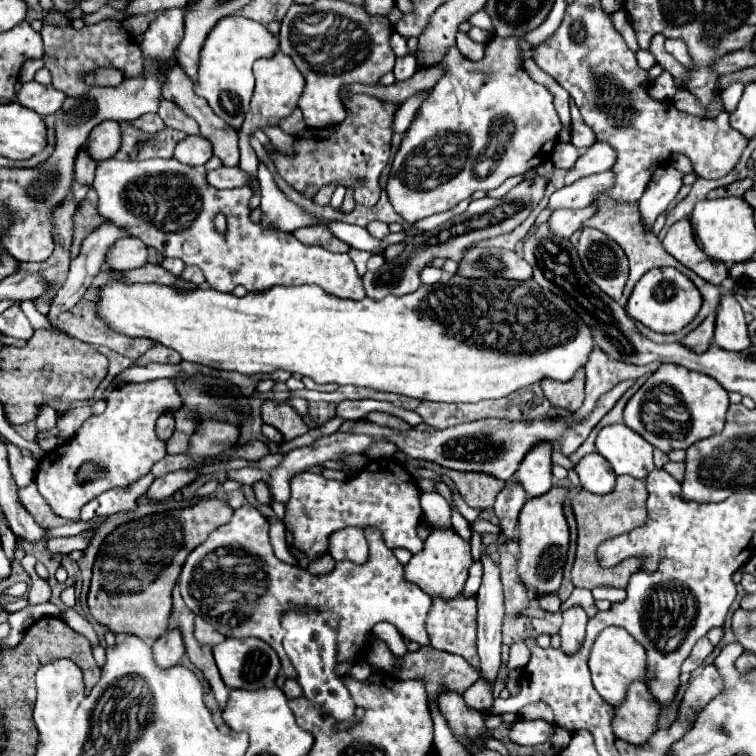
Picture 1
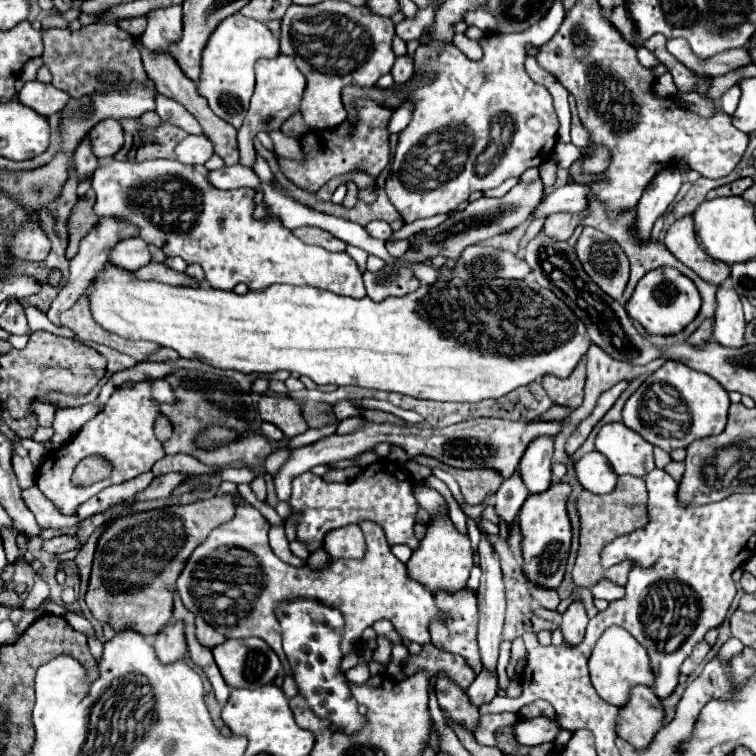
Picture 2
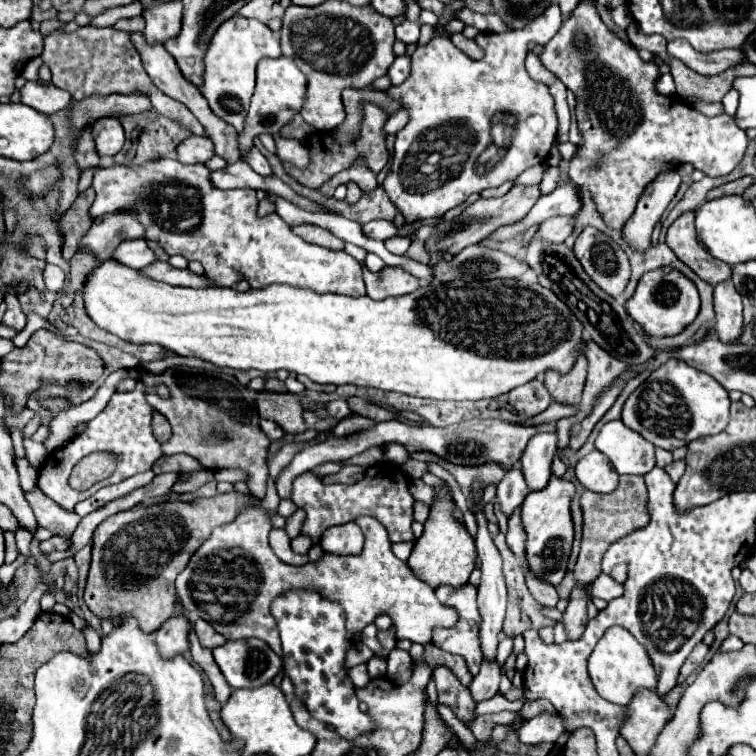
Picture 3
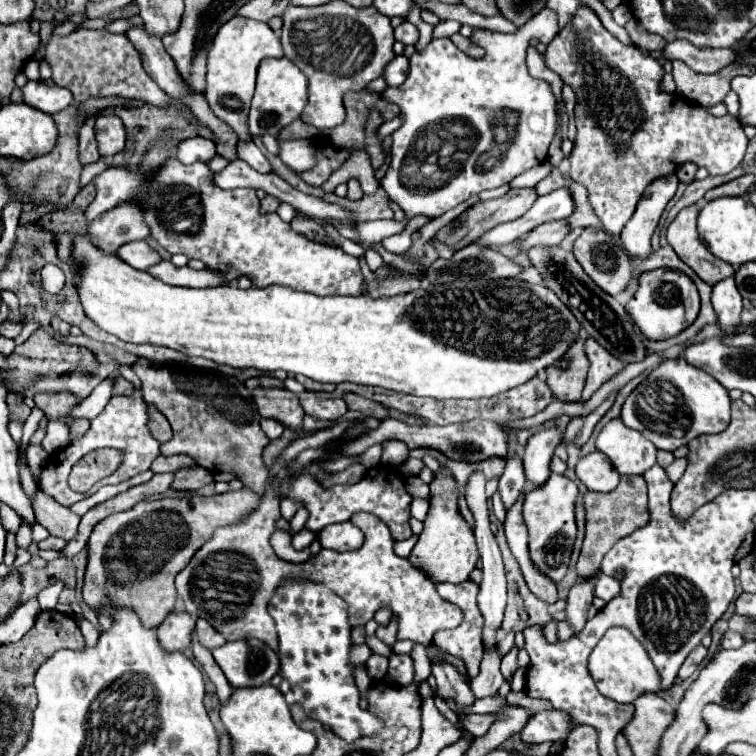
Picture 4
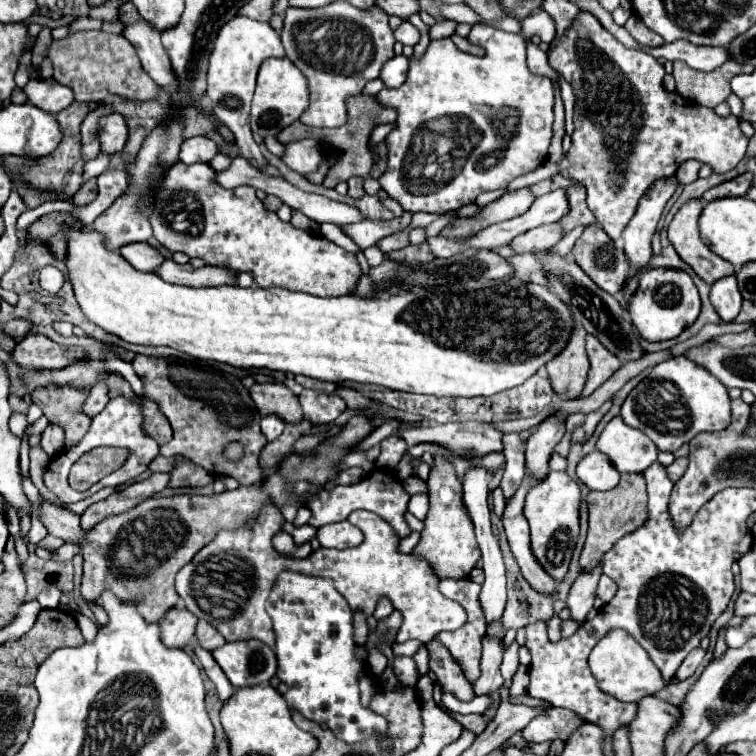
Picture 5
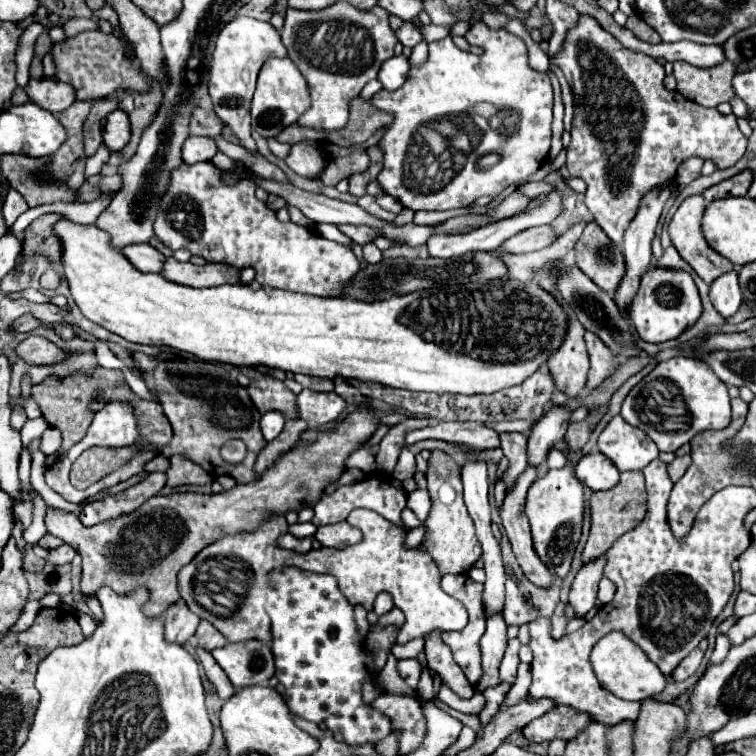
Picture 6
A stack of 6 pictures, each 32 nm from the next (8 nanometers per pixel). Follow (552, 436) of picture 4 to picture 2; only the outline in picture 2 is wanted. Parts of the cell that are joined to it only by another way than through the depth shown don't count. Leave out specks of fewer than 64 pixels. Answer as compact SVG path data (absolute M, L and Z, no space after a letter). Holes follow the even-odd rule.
M540 436L534 438L524 452L524 458L520 460L518 472L528 488L530 494L544 492L552 482L552 454L554 454L554 438L552 436Z

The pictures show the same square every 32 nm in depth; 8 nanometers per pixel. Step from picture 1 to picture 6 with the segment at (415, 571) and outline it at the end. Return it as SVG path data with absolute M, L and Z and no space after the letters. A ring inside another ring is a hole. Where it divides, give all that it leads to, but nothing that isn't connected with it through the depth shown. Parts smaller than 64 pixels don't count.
M432 450L428 458L426 480L428 480L428 492L432 498L432 510L426 520L428 536L422 542L422 546L432 554L432 558L436 558L436 564L442 574L462 574L480 558L480 542L476 538L472 518L460 498L458 462L442 450Z

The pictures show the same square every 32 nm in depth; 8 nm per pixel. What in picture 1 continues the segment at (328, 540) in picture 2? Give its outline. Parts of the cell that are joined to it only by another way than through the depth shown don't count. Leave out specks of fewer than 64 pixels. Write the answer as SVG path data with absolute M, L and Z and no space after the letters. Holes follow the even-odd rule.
M354 526L338 530L328 538L328 552L332 554L334 560L364 562L368 556L368 544L364 532Z

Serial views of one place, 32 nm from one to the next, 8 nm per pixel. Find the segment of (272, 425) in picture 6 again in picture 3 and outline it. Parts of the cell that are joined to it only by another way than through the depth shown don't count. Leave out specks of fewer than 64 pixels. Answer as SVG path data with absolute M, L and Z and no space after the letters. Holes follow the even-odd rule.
M260 420L260 428L270 440L280 440L284 436L284 430L280 430L280 426L276 426L276 422L272 420Z

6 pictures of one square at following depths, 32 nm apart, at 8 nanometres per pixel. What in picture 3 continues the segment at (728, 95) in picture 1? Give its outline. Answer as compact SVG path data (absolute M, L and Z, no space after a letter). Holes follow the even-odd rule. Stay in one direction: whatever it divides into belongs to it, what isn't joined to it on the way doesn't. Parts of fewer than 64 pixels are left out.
M730 90L724 98L722 98L722 104L724 104L724 110L734 116L736 110L738 110L738 92L736 90Z

